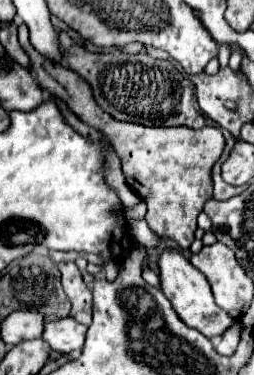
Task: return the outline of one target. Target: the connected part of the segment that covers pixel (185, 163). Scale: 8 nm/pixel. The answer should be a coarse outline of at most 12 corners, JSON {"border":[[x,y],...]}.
{"border":[[19,41],[37,83],[121,157],[159,237],[189,251],[211,199],[217,127],[115,121],[75,71]]}

